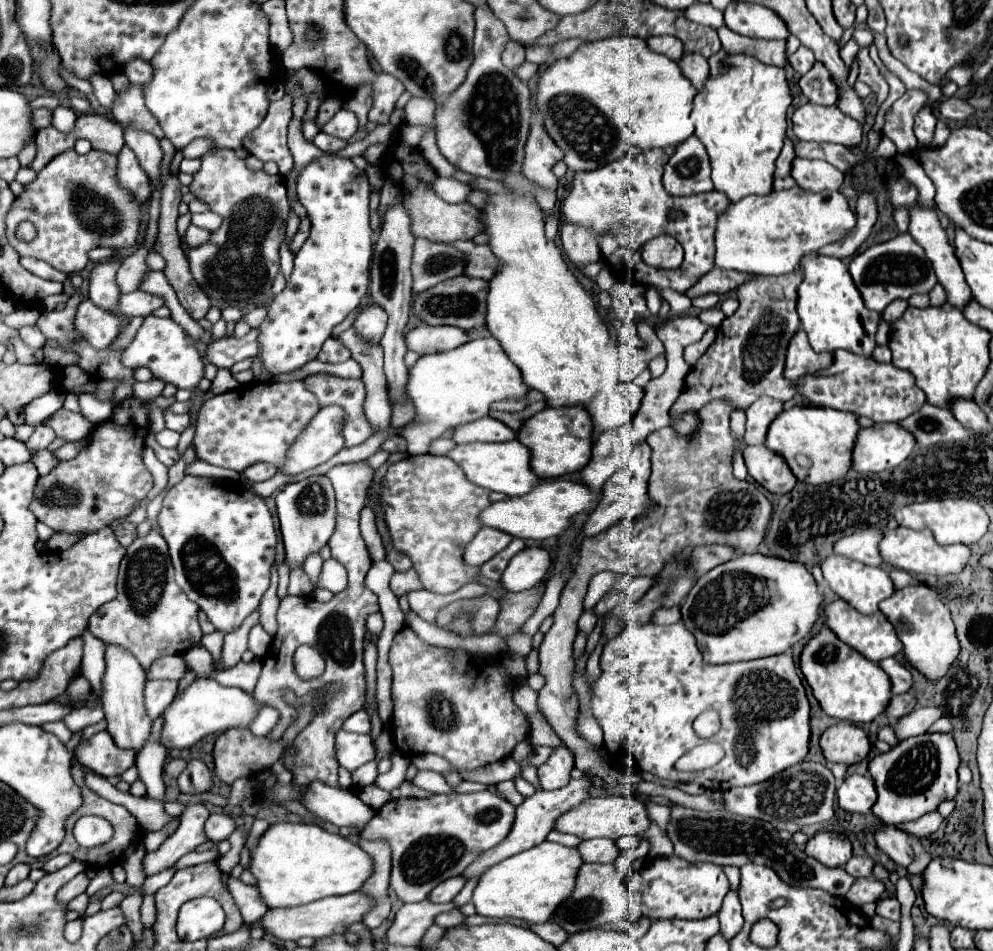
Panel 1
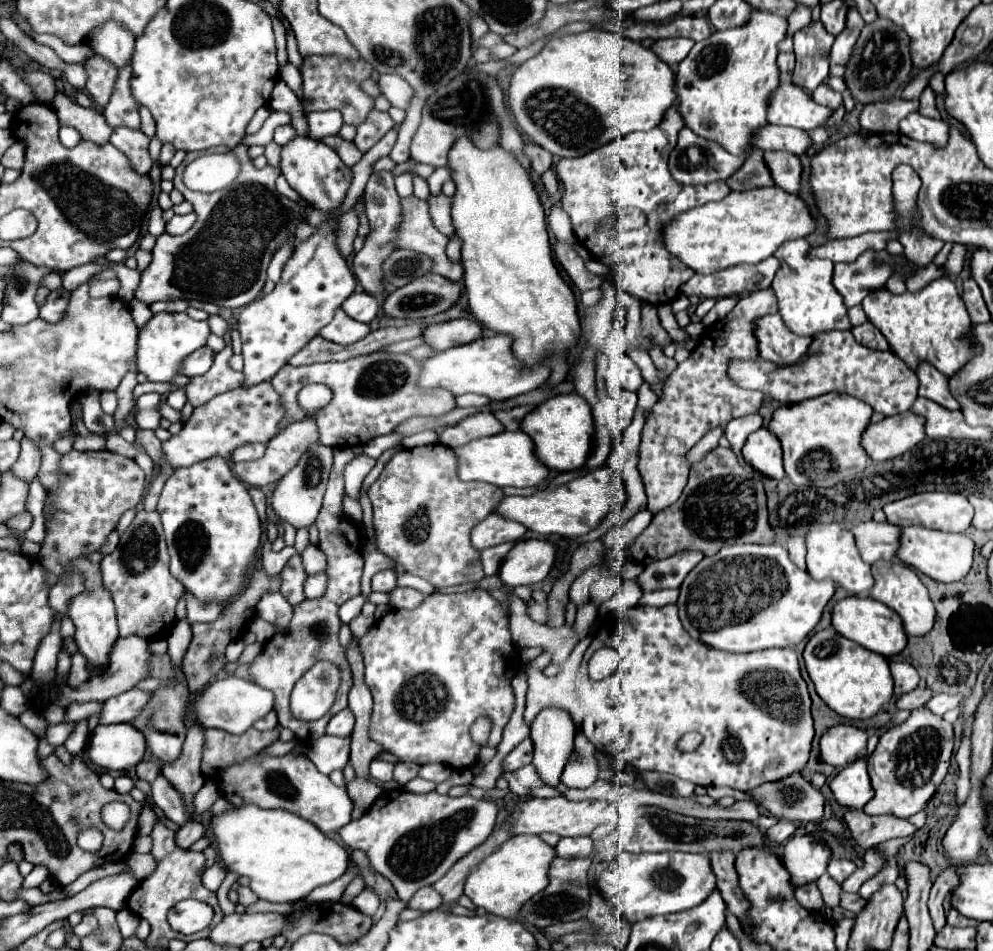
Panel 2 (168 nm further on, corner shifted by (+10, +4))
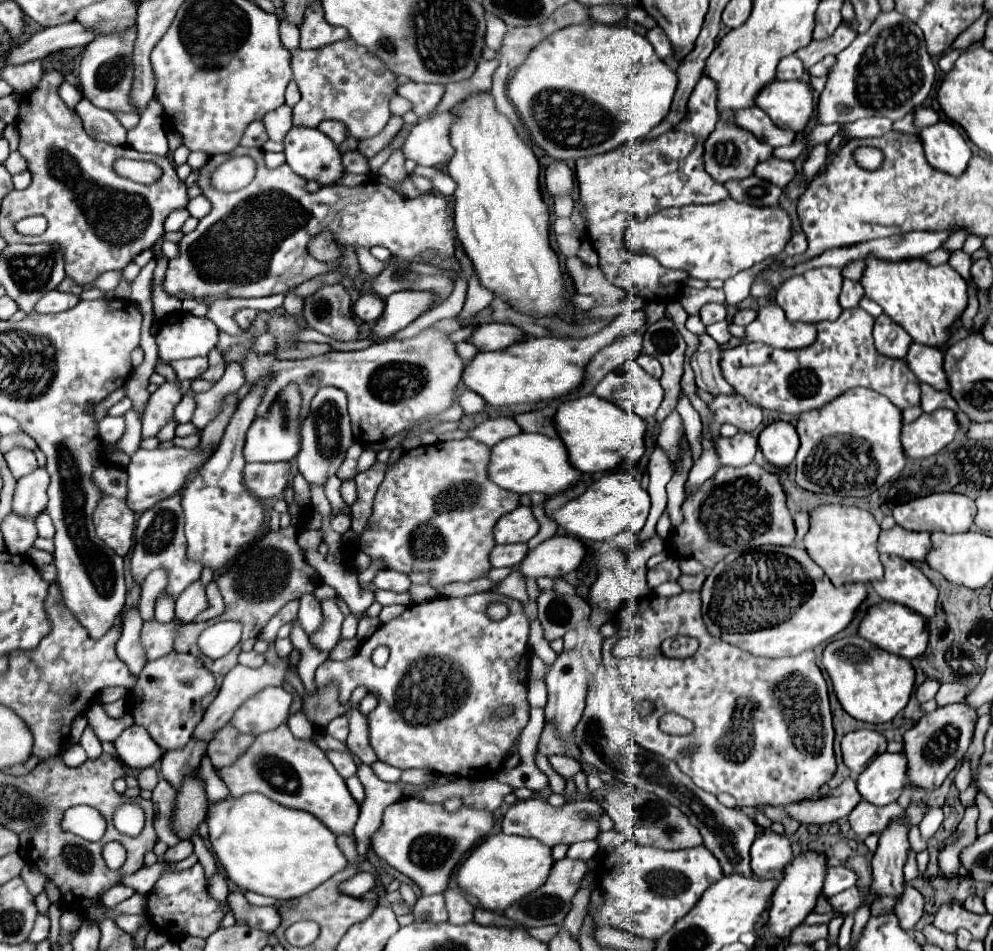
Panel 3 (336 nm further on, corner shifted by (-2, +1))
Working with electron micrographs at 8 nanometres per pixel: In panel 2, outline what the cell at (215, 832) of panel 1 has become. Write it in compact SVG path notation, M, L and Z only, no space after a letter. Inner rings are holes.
M189 820L187 824L183 824L183 826L179 828L175 842L177 842L179 848L189 848L193 842L197 842L199 838L203 838L205 834L207 834L207 828L205 828L201 822Z

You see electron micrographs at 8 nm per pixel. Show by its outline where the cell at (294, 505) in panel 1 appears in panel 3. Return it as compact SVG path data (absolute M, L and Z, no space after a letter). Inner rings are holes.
M321 387L317 395L311 401L311 411L307 419L303 421L301 427L301 451L297 455L297 465L303 477L309 483L319 483L325 485L329 475L335 475L341 459L345 457L345 451L349 445L355 443L353 433L351 433L351 421L347 413L347 403L345 403L345 391L337 387Z

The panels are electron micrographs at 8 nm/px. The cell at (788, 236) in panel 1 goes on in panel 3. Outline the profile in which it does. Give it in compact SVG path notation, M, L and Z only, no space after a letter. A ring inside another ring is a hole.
M725 199L713 205L663 209L641 223L631 223L625 243L633 255L649 255L667 269L683 269L691 279L727 281L755 263L779 255L791 235L791 219L779 207L753 207Z

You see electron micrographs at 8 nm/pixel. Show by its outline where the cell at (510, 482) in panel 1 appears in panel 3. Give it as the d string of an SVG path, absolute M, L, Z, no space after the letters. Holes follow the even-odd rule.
M521 433L493 447L491 463L489 463L489 479L493 479L501 489L507 489L519 495L543 493L551 497L569 489L573 483L577 483L581 479L581 471L577 471L569 463L567 447L563 445L561 439L551 439L541 433Z

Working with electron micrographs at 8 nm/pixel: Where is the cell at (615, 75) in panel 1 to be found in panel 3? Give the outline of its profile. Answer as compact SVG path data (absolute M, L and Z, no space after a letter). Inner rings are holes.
M589 19L579 25L563 27L537 43L525 63L509 79L507 95L525 119L523 123L529 127L535 145L557 161L575 161L643 139L669 113L675 87L675 71L655 55L643 35L629 27L601 25Z

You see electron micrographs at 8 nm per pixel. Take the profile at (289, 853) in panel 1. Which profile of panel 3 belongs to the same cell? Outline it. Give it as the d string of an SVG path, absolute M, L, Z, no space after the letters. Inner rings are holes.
M245 793L241 797L227 797L223 801L211 803L207 811L207 827L209 827L209 841L211 847L225 869L227 879L231 879L237 887L245 891L255 891L259 895L267 895L279 901L293 899L289 895L305 895L319 887L325 879L333 877L341 867L345 867L345 855L337 847L335 833L329 831L317 817L299 811L299 809L287 809L279 803L271 801L269 797L261 793Z

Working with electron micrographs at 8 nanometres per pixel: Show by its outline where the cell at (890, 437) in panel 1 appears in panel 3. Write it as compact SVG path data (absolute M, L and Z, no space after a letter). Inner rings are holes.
M937 409L903 425L901 443L911 459L931 457L949 445L959 429L959 421L951 409Z

